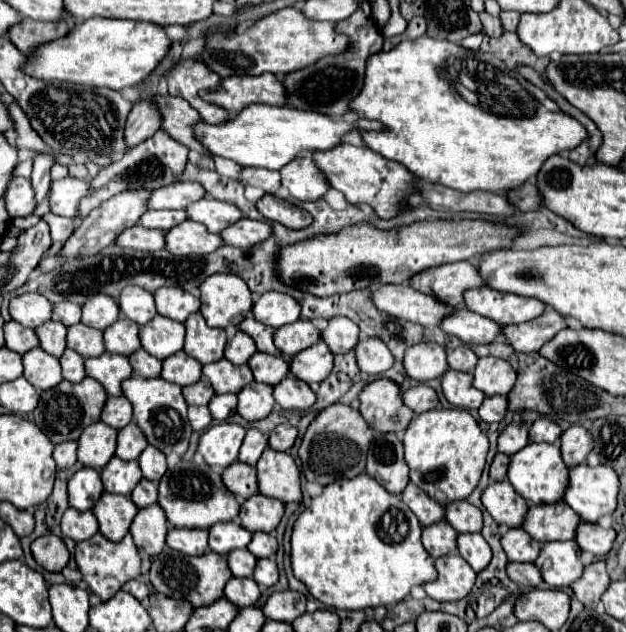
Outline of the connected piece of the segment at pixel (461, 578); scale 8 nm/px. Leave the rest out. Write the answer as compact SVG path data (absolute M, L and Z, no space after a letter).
M451 554L447 558L437 558L435 568L439 572L435 582L423 584L423 590L429 598L437 602L455 602L469 594L475 584L475 572L459 558L459 554Z

